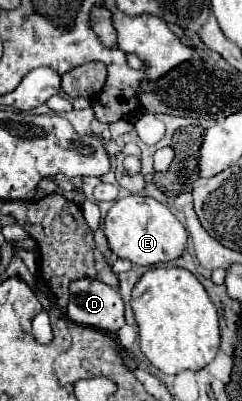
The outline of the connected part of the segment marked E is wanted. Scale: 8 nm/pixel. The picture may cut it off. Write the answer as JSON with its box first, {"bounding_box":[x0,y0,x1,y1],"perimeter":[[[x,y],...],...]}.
{"bounding_box":[105,195,187,265],"perimeter":[[[129,195],[119,199],[105,217],[105,237],[111,251],[131,261],[133,265],[161,265],[179,259],[187,249],[187,231],[181,221],[171,213],[169,207],[155,201],[153,197]]]}

